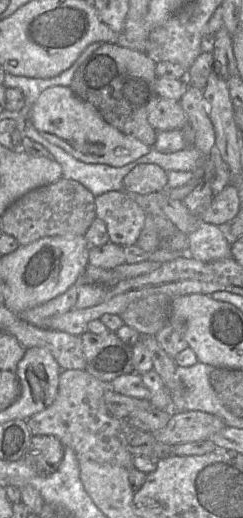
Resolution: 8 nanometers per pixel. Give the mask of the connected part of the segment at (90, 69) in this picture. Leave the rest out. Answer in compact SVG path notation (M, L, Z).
M104 42L80 64L69 88L78 98L91 103L108 124L153 147L157 131L150 125L148 114L157 98L161 98L155 90L155 65L142 52Z

